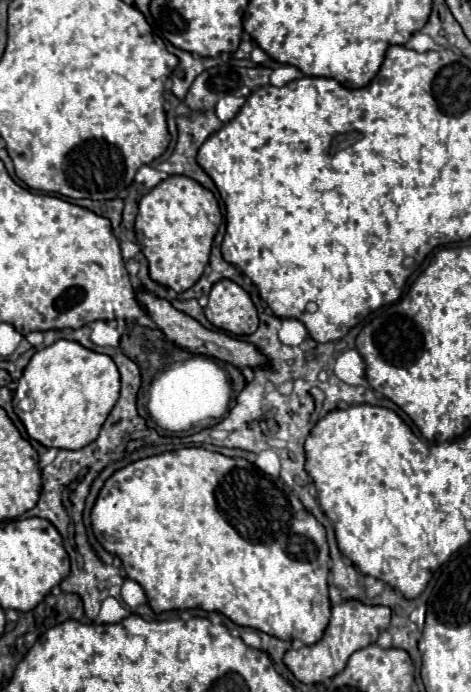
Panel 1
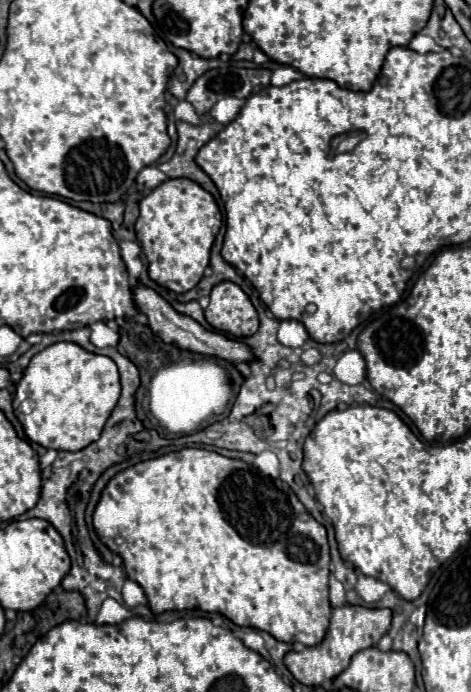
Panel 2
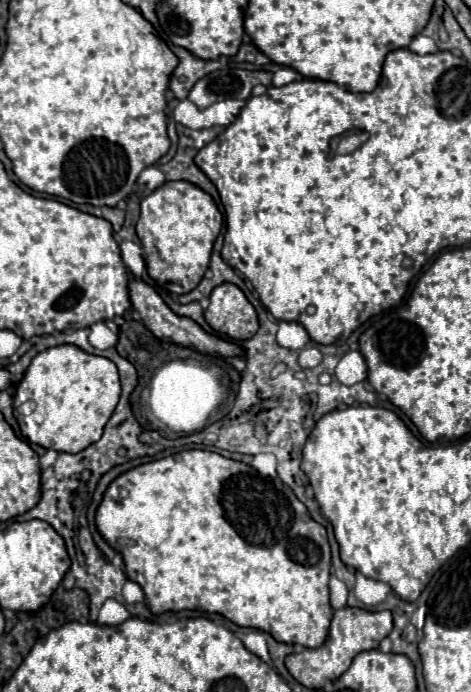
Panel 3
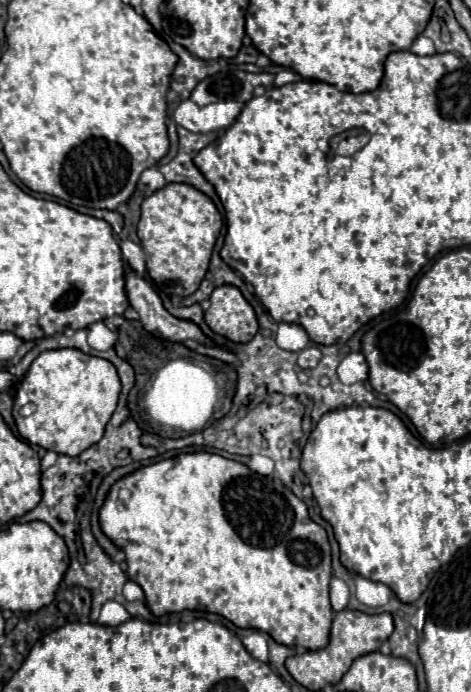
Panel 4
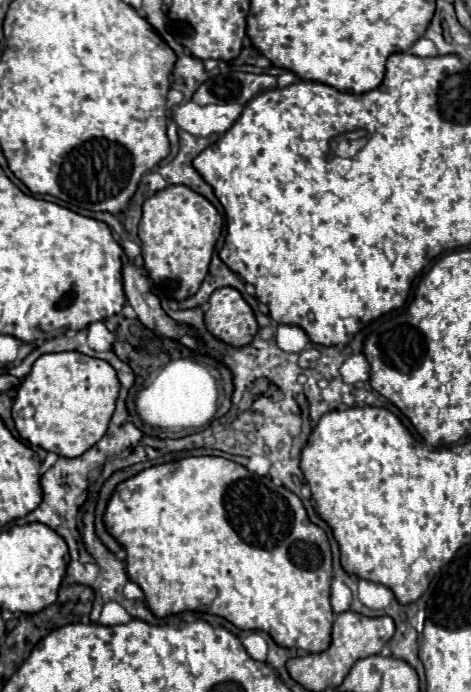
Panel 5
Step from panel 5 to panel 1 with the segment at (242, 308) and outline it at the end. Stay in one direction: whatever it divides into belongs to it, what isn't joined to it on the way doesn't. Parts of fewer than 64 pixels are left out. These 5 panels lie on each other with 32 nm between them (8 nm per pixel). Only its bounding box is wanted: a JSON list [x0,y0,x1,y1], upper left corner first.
[204,280,258,336]

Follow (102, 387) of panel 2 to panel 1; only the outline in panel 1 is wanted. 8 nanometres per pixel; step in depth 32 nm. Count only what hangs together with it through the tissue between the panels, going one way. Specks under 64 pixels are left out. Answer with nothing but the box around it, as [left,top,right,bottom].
[14,340,120,450]

